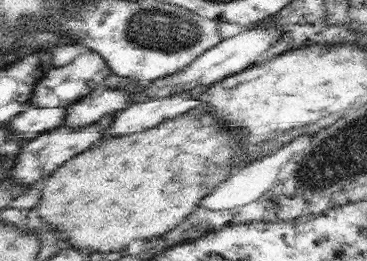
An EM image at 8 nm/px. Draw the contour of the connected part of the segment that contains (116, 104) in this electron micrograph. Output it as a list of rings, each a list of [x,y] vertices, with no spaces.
[[[106,87],[97,98],[85,96],[66,107],[62,125],[73,129],[93,125],[106,116],[114,116],[131,105],[130,93],[123,87]]]

